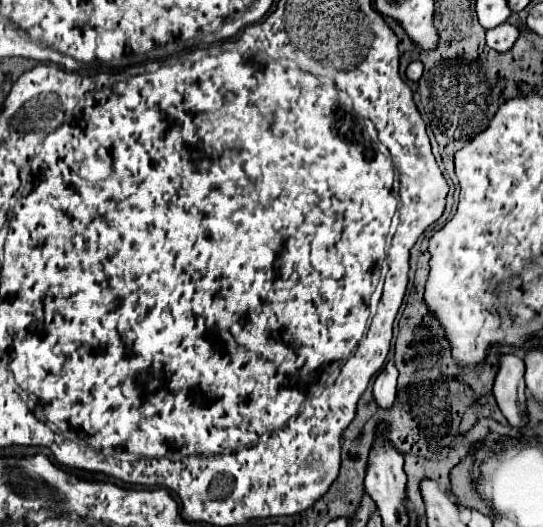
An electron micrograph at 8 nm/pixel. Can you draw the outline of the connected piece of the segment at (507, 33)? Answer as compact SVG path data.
M502 23L486 33L486 45L492 47L494 51L508 51L516 43L518 35L520 35L518 27L510 25L510 23Z

